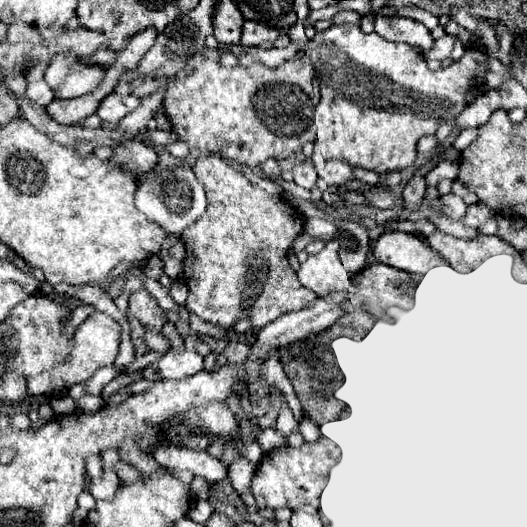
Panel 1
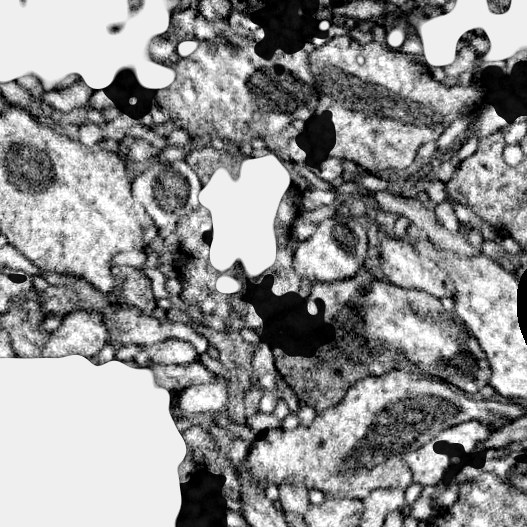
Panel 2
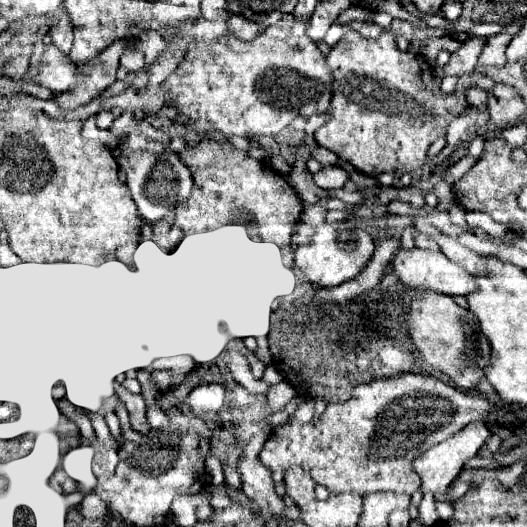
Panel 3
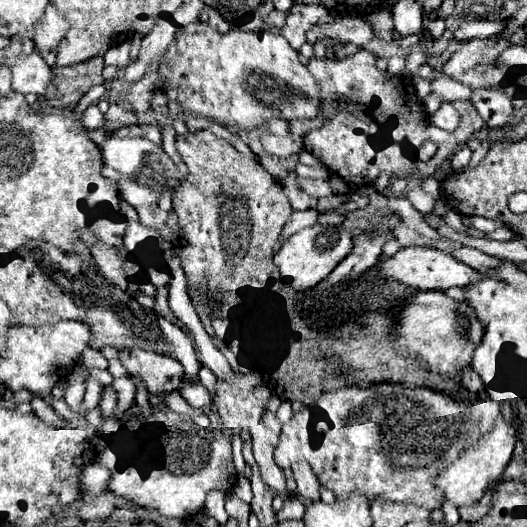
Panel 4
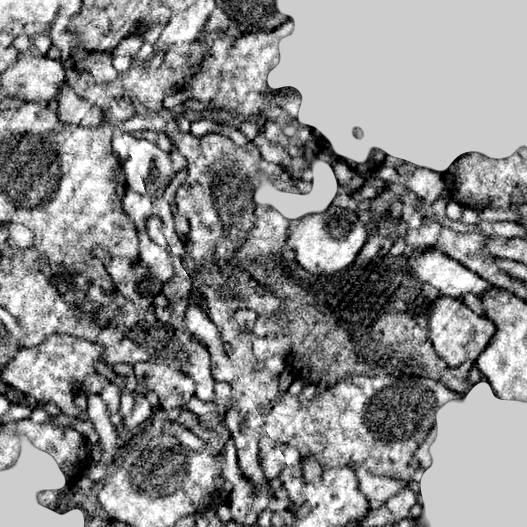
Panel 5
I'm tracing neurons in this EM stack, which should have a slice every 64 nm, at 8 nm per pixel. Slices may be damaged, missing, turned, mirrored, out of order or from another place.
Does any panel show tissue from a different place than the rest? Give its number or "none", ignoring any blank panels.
none

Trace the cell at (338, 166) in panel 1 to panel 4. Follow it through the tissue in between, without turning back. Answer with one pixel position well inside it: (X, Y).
(318, 188)

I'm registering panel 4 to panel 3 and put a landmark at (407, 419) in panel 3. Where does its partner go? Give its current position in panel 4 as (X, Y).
(421, 424)

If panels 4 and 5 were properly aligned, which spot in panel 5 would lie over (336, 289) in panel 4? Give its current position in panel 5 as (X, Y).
(362, 277)

